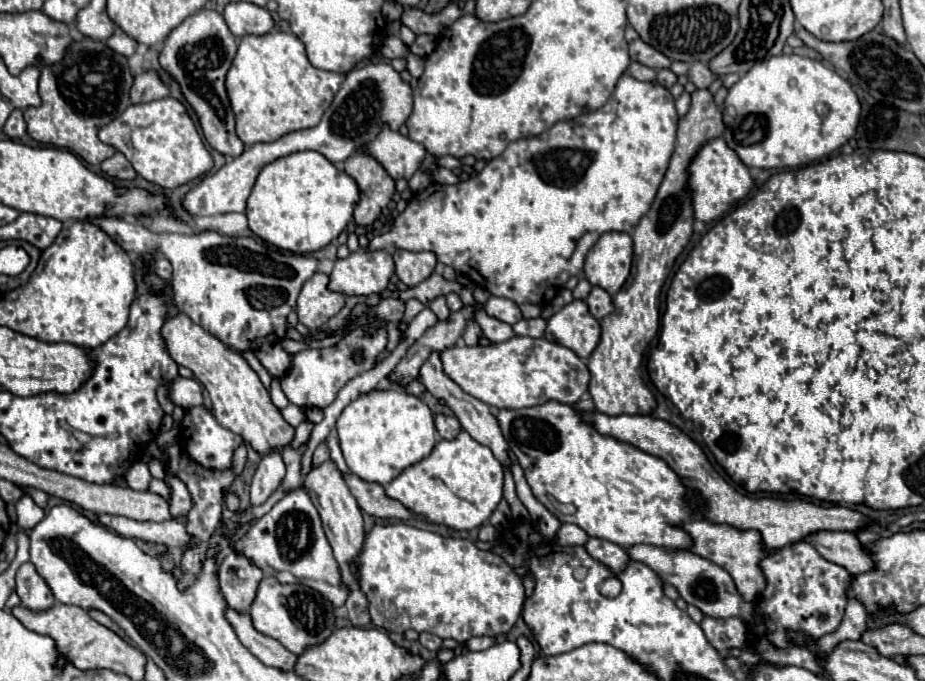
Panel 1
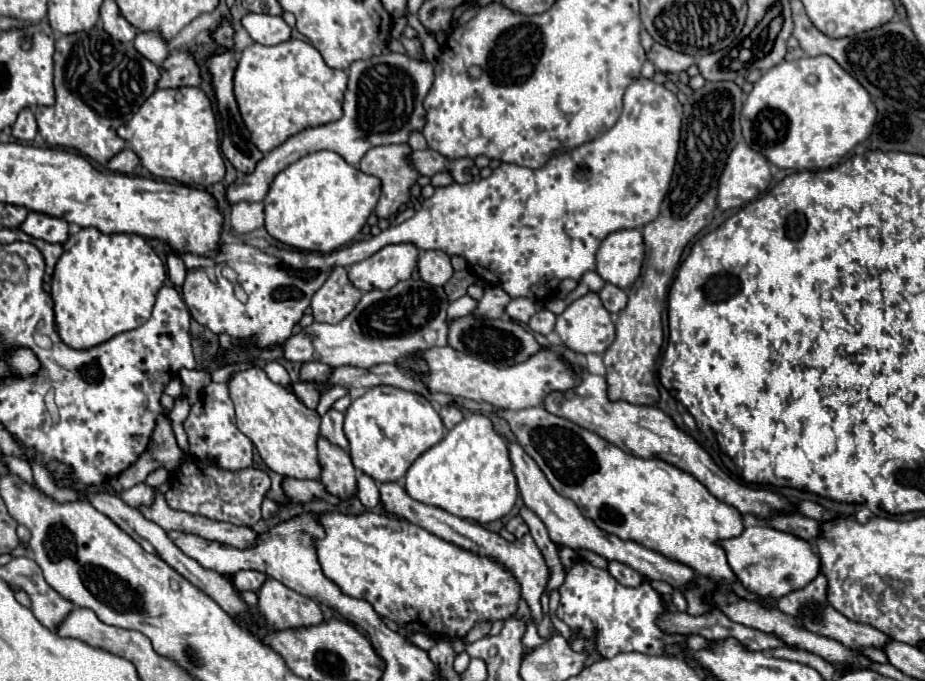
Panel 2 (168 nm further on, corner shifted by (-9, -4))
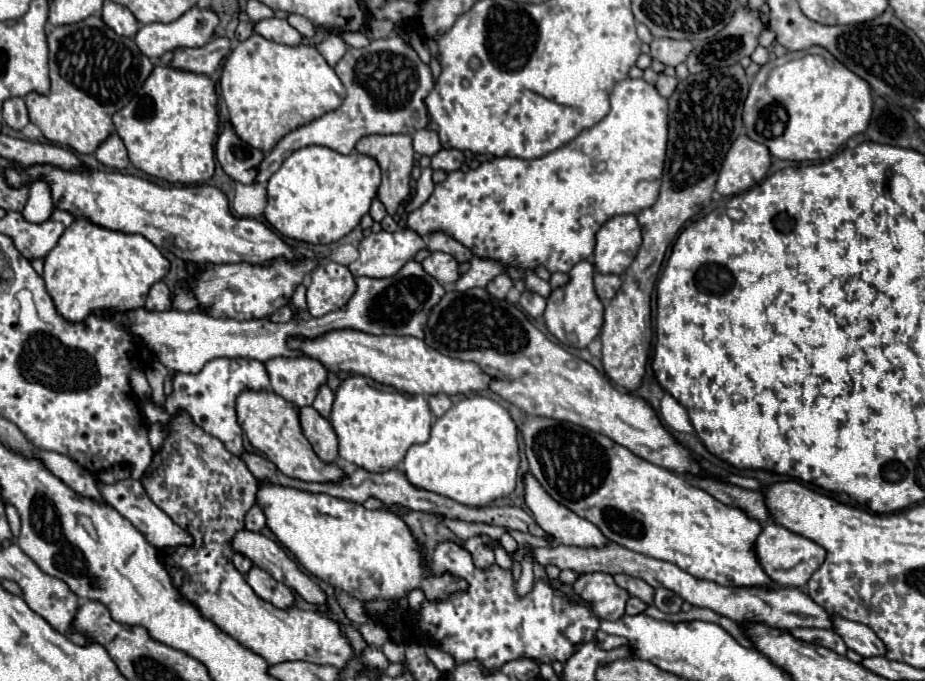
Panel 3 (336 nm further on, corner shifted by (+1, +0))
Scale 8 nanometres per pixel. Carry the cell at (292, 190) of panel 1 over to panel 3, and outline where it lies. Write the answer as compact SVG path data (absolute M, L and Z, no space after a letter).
M306 146L292 152L278 172L268 180L268 204L264 218L282 236L330 244L346 236L360 224L380 186L380 168L376 160L364 154L338 154L324 146Z

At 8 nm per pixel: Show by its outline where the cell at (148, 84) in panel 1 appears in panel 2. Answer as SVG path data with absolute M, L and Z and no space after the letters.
M174 50L160 66L160 82L158 82L158 88L180 88L180 86L200 86L202 82L202 76L200 76L200 66L196 64L194 56L190 52L180 52L180 50Z

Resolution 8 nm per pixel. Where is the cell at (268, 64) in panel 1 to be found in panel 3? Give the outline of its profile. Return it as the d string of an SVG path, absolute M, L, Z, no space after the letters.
M258 34L238 42L230 52L222 70L220 88L234 132L262 152L270 152L290 130L336 110L344 98L340 78L314 46L282 46Z

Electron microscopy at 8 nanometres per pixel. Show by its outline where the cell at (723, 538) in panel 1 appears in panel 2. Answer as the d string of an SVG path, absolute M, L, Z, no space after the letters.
M764 524L746 528L740 536L720 544L728 554L728 564L738 580L748 586L748 590L756 590L756 594L772 594L772 598L782 598L792 590L802 590L820 572L820 558L812 550L810 542L788 532L772 530Z

